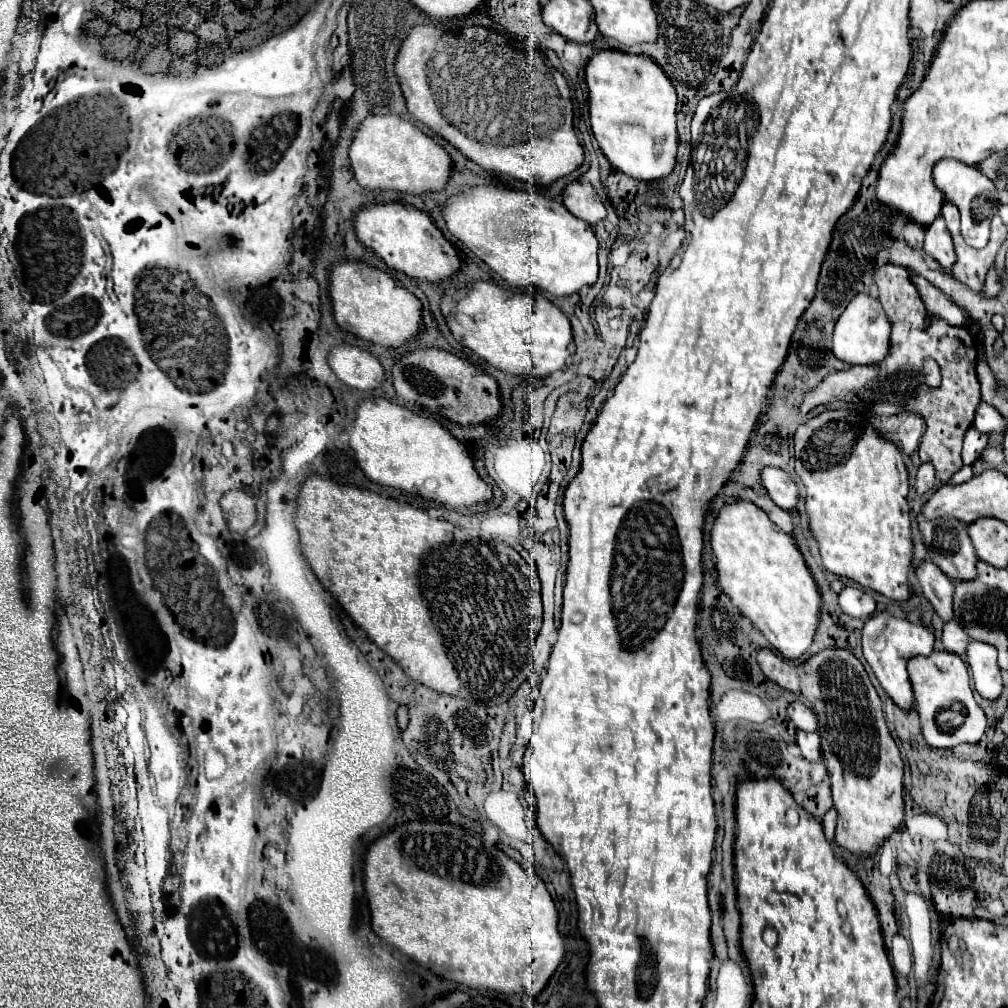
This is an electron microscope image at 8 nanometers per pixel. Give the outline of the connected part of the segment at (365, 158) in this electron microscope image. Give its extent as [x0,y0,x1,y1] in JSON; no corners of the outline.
[350,114,452,196]

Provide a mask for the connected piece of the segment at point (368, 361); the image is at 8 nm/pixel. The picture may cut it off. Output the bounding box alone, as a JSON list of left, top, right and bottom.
[328,344,386,392]

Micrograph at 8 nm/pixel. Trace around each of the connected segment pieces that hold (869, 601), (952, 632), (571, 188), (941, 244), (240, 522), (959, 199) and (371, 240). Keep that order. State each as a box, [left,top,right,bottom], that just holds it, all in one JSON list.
[[840,586,876,618],[942,622,970,656],[562,182,606,226],[924,216,956,270],[220,490,256,532],[934,158,998,248],[354,204,460,282]]

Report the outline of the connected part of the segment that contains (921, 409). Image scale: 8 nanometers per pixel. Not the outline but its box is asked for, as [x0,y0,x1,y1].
[798,264,980,482]

